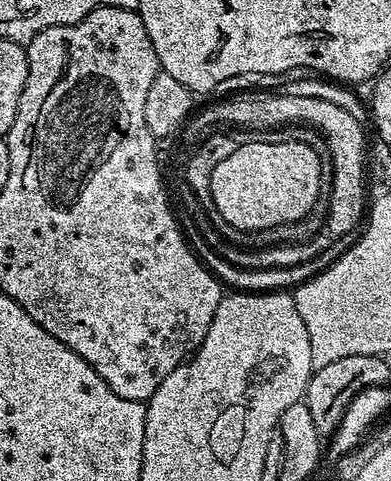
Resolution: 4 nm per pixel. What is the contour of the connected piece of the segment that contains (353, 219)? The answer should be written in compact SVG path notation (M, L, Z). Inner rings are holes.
M295 90L288 92L236 92L225 100L209 106L205 112L197 111L191 122L213 124L217 120L221 126L229 129L245 128L248 134L266 131L274 122L307 122L315 126L320 135L329 144L333 155L333 192L329 196L328 216L324 228L311 237L312 244L276 244L273 248L260 248L251 252L248 248L236 248L230 253L230 259L238 268L285 268L298 266L302 262L310 262L323 257L324 251L331 244L339 242L347 232L356 232L356 223L366 216L366 200L364 204L364 128L361 117L350 114L339 106L333 106L323 98L302 98ZM272 120L278 120L272 122Z

